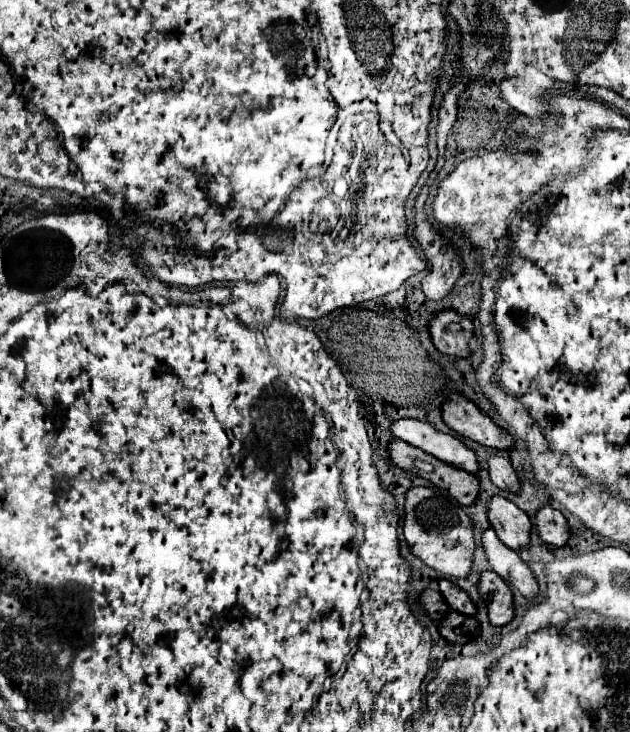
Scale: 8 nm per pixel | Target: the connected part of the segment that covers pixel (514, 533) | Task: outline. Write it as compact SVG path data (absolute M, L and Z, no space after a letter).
M492 497L492 501L488 503L488 517L492 529L506 547L520 551L522 547L530 545L532 521L512 501L504 497Z

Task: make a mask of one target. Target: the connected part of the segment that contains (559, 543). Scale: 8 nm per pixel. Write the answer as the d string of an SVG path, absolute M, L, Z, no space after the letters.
M552 507L540 509L534 519L534 527L538 529L540 537L554 547L566 547L570 539L570 525L558 509Z

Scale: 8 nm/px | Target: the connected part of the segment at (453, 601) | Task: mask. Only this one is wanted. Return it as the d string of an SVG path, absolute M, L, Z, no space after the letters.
M440 579L438 585L440 585L442 595L444 595L446 603L450 605L450 609L454 609L454 611L458 611L462 615L476 615L476 605L468 597L468 593L464 589L460 589L454 581Z

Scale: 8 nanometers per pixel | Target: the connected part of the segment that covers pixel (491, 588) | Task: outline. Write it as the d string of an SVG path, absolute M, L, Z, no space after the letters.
M494 571L482 573L480 595L488 603L488 617L492 625L504 627L514 619L514 595Z

